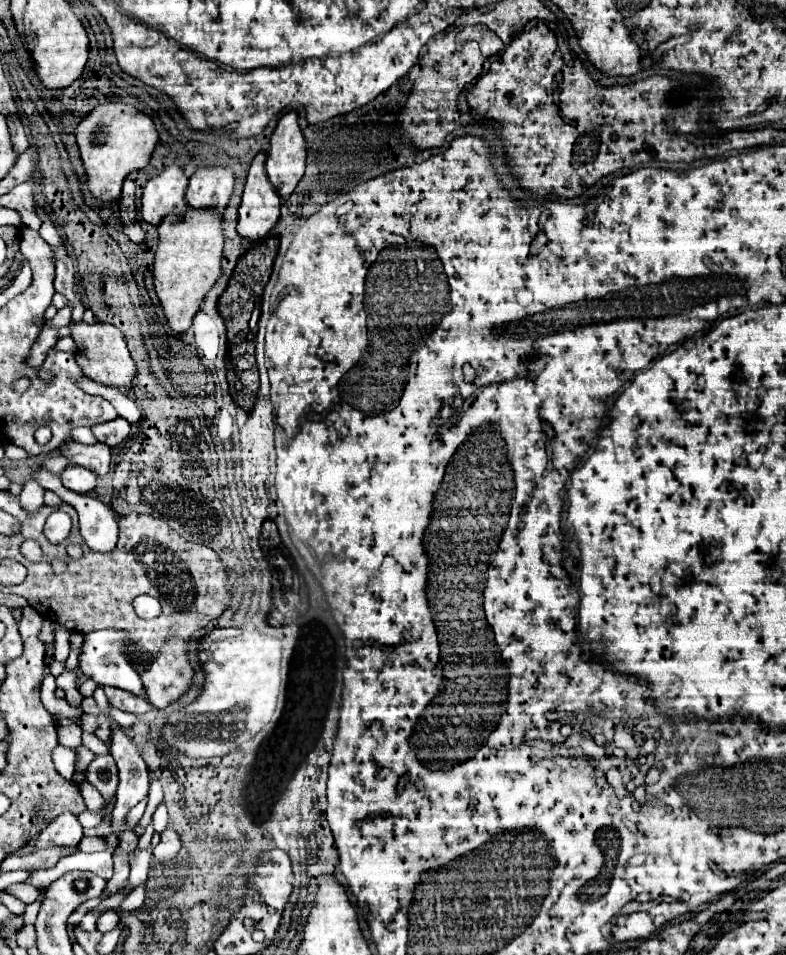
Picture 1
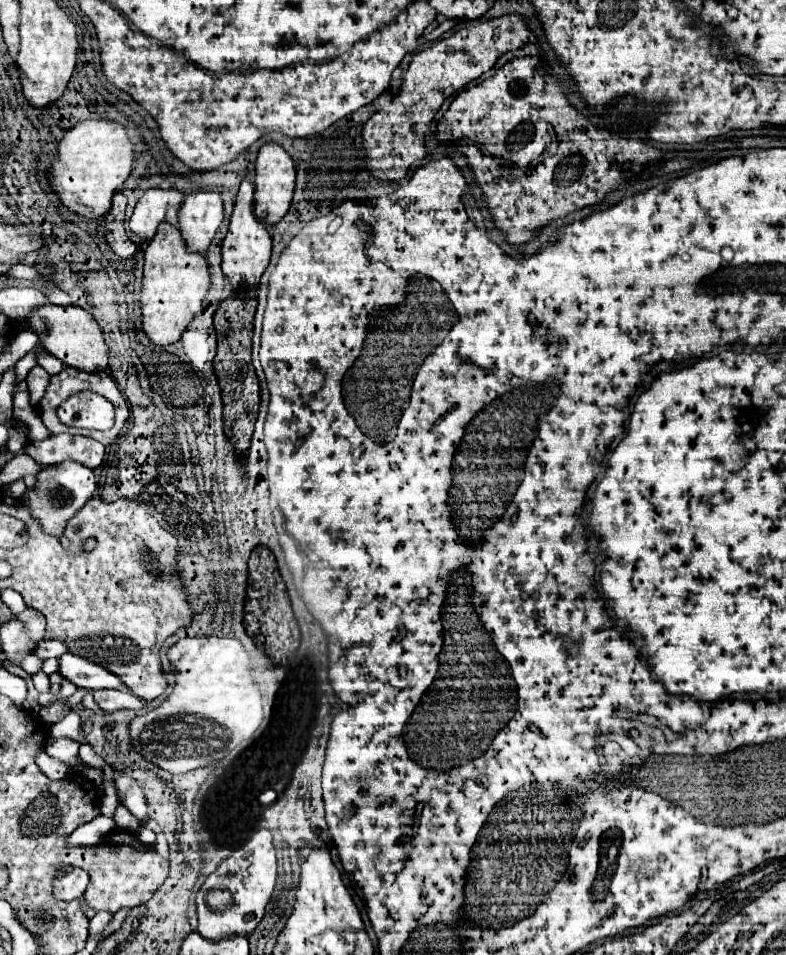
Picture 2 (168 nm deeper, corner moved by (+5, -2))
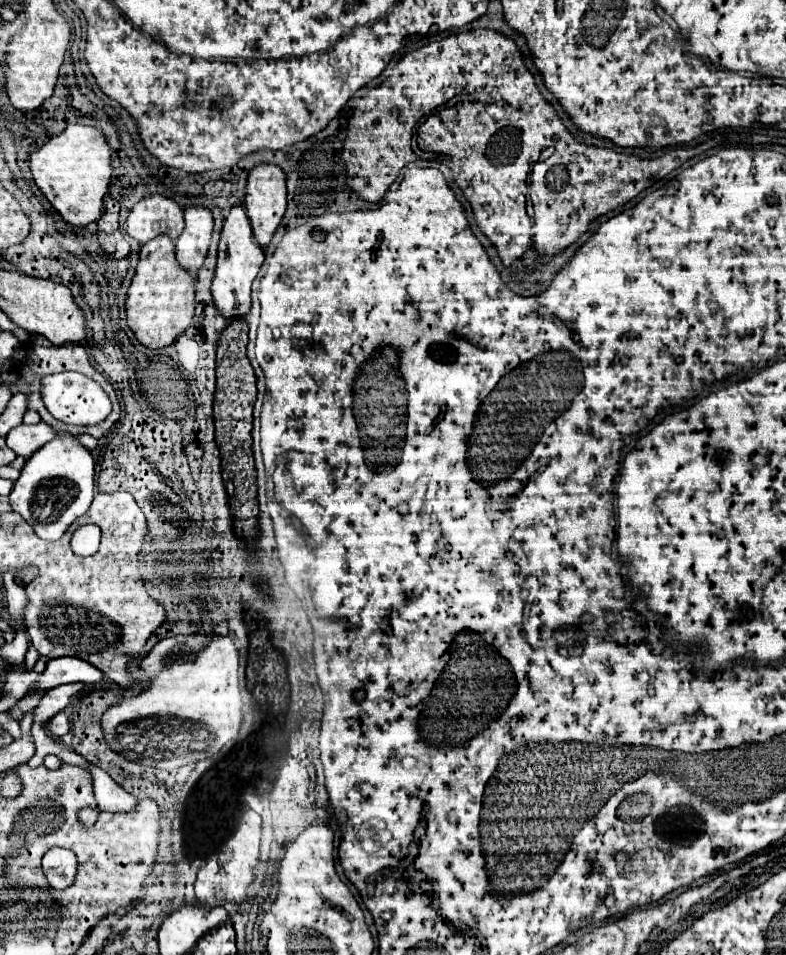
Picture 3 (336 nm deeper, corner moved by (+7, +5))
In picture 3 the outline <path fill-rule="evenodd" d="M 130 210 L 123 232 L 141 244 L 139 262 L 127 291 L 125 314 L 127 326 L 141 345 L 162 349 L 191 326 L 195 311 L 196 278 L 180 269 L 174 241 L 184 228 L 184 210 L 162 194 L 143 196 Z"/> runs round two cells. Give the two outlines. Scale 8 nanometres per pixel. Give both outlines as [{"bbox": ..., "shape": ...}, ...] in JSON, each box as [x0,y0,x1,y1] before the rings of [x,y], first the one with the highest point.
[{"bbox":[123,194,184,246],"shape":[[[162,194],[143,196],[140,200],[130,210],[123,232],[126,232],[135,241],[139,241],[141,246],[159,235],[170,237],[174,242],[184,228],[184,210],[172,198]]]},{"bbox":[125,235,196,349],"shape":[[[159,235],[140,247],[139,262],[127,291],[125,314],[127,326],[141,345],[149,349],[162,349],[191,326],[195,311],[196,278],[180,269],[175,245],[170,237]]]}]

